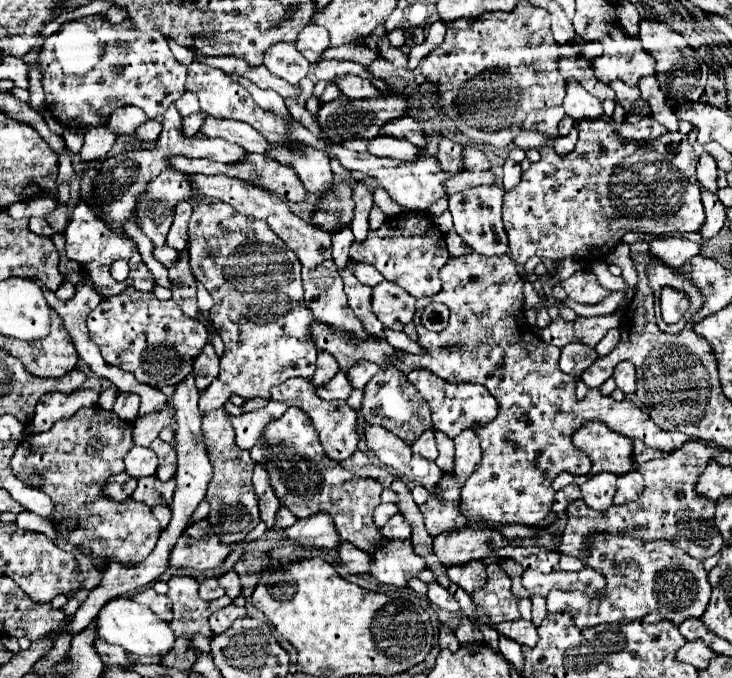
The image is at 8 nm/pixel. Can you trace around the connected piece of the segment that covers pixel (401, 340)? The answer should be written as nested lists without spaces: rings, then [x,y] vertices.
[[[384,332],[384,334],[386,334],[386,340],[388,340],[394,348],[398,348],[398,350],[402,350],[402,352],[408,352],[408,354],[424,354],[424,352],[426,352],[420,344],[412,342],[404,332]]]

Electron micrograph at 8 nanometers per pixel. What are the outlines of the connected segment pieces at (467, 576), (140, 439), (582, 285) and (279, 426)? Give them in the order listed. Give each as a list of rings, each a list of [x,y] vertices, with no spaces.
[[[472,560],[468,564],[448,568],[448,576],[452,582],[472,594],[476,588],[484,588],[486,584],[486,564],[482,560]]]
[[[166,404],[166,408],[160,408],[160,412],[154,412],[152,416],[138,418],[134,422],[134,444],[136,446],[150,446],[154,438],[158,438],[160,430],[164,426],[172,426],[172,408]]]
[[[576,272],[570,278],[566,278],[562,282],[566,294],[572,300],[578,300],[580,304],[598,304],[602,302],[610,292],[606,288],[602,288],[596,280],[594,274],[586,274],[586,272]]]
[[[290,406],[282,418],[272,420],[264,438],[250,450],[250,454],[254,462],[266,466],[272,488],[282,506],[290,508],[298,518],[306,518],[316,512],[328,512],[334,518],[340,538],[364,552],[374,554],[376,548],[386,542],[372,518],[374,508],[380,504],[384,486],[374,478],[360,478],[344,470],[338,462],[328,460],[312,420],[300,408]]]

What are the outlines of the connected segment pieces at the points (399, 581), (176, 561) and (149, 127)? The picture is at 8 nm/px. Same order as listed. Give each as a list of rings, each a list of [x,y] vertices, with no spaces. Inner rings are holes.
[[[390,540],[388,544],[380,546],[374,554],[374,566],[370,574],[388,586],[404,588],[412,576],[418,576],[426,566],[422,558],[414,554],[410,540]],[[378,554],[386,554],[378,560]]]
[[[200,520],[182,532],[170,552],[168,568],[194,568],[204,572],[208,568],[216,568],[228,556],[228,552],[228,546],[220,544],[220,540],[216,540],[216,534],[212,534],[210,524],[206,520]]]
[[[148,120],[144,122],[138,130],[136,130],[136,136],[144,142],[144,144],[150,144],[150,142],[156,142],[158,136],[162,132],[162,124],[158,120]]]

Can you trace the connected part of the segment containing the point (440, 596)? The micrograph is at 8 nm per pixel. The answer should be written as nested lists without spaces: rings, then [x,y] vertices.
[[[438,582],[428,584],[428,598],[430,598],[432,604],[440,606],[446,612],[460,612],[456,598],[446,588],[442,588]]]

